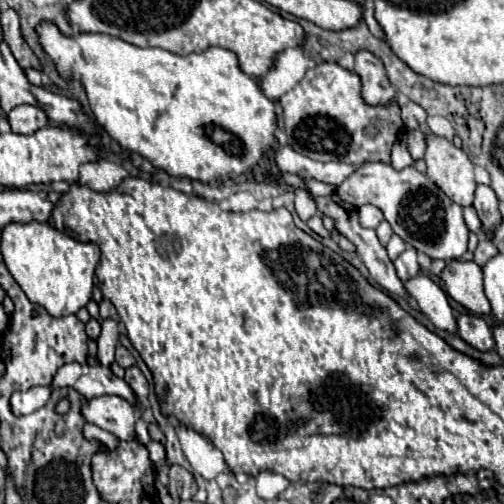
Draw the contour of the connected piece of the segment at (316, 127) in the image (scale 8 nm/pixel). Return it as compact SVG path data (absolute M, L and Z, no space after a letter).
M320 63L308 69L298 85L280 97L280 105L290 147L316 161L390 163L392 145L404 129L396 99L388 105L368 105L360 93L360 77L336 63Z

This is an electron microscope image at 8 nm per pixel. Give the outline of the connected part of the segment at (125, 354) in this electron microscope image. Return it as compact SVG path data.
M118 345L118 349L116 349L116 363L118 363L120 367L128 369L128 367L136 365L136 359L134 359L134 355L132 355L132 353L130 353L126 347Z

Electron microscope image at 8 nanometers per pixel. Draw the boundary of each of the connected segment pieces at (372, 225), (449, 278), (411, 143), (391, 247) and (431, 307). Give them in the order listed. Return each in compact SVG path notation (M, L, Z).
M362 205L362 207L356 209L356 213L358 213L360 225L364 225L368 229L376 229L378 223L384 219L384 215L380 213L380 209L376 209L374 205Z
M450 261L442 273L446 293L474 315L490 315L490 301L482 293L482 269L474 263Z
M414 129L408 133L408 139L406 139L406 147L412 155L412 159L422 159L424 157L424 151L426 151L426 133L422 129Z
M392 235L392 239L388 241L388 245L386 245L386 251L388 251L388 255L390 255L390 259L394 259L394 257L398 257L400 253L402 253L406 249L406 243L398 237L398 235Z
M418 275L414 279L408 279L404 285L436 329L456 333L456 317L452 313L452 307L448 305L448 295L432 279Z

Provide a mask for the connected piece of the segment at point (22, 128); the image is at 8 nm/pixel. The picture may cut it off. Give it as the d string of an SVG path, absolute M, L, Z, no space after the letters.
M20 105L10 111L8 123L14 133L32 135L48 125L48 115L38 105Z

